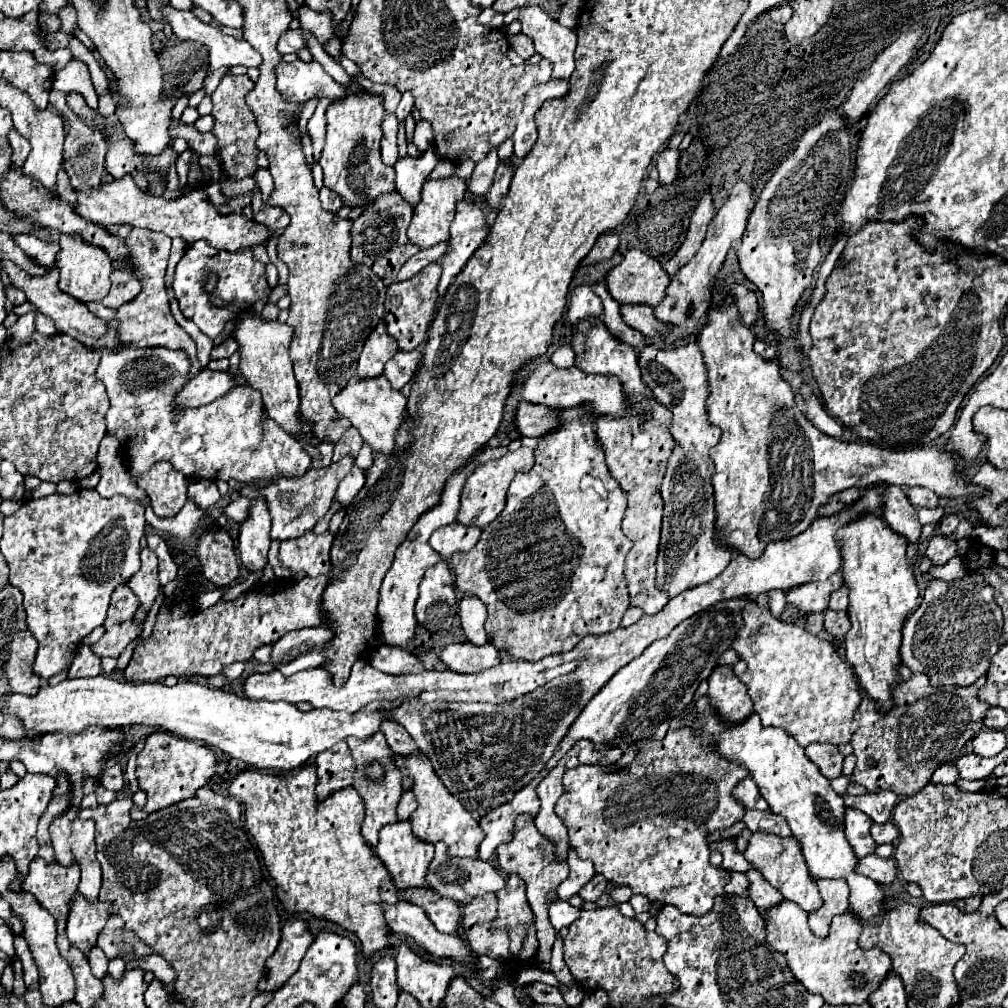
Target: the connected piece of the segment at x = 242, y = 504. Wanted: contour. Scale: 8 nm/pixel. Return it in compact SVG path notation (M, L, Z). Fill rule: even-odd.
M237 498L233 502L229 502L229 506L225 508L225 514L233 520L233 522L243 522L243 518L247 518L247 508L249 508L249 498Z

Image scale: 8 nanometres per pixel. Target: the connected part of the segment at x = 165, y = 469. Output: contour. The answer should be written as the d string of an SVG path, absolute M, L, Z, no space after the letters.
M163 460L137 478L137 486L147 492L153 512L163 518L175 516L181 510L181 504L187 500L187 484L187 478Z

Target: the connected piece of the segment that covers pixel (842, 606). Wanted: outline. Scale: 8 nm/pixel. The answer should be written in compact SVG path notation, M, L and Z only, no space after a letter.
M843 584L839 590L831 592L829 608L831 610L847 610L847 596L849 596L849 588Z

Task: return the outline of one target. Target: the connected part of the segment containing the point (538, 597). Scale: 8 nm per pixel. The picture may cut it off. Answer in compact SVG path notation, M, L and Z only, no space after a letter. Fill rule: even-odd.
M581 408L555 410L561 426L539 438L535 466L527 474L517 474L509 486L507 506L489 528L481 532L479 542L469 552L457 552L451 566L459 592L475 594L487 608L485 632L489 642L515 660L537 662L545 656L573 650L583 636L605 634L619 628L629 608L627 584L623 576L625 556L631 540L621 532L621 520L627 508L627 492L609 474L605 454L597 446L595 418Z

